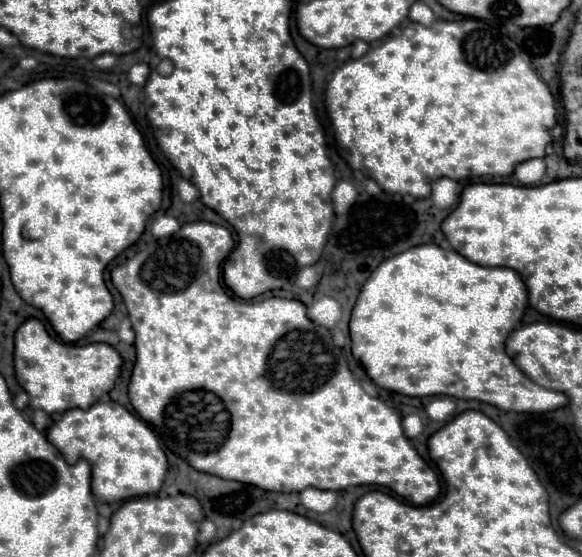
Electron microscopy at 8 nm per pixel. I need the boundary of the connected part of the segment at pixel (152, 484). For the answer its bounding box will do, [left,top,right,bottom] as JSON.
[48,399,168,503]

